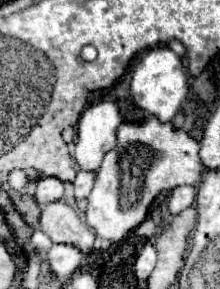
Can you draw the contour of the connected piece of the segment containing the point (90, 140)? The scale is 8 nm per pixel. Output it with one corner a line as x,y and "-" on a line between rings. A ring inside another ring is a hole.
114,101
90,105
78,121
76,161
82,171
98,171
104,155
116,147
116,131
122,123

